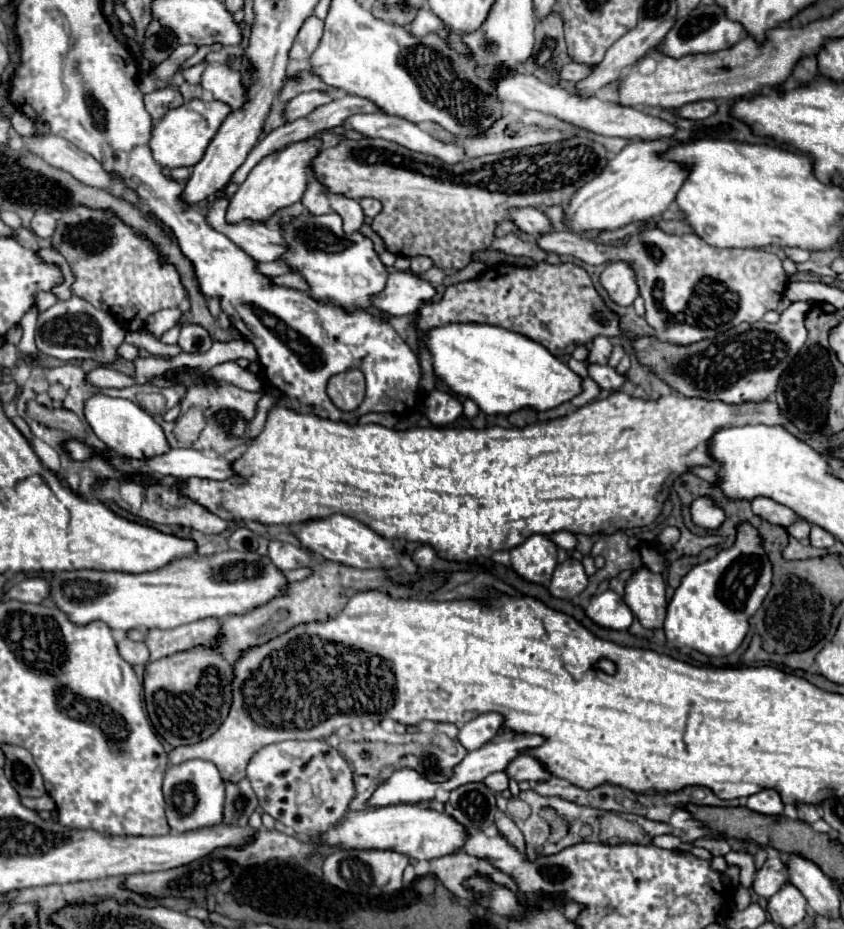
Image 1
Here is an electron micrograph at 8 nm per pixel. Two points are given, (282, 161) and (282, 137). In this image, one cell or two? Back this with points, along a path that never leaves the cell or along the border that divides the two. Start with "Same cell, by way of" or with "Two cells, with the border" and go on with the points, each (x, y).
Two cells, with the border (237, 186), (247, 179), (249, 172), (265, 156), (282, 152), (287, 146), (291, 146), (295, 142), (318, 137)

